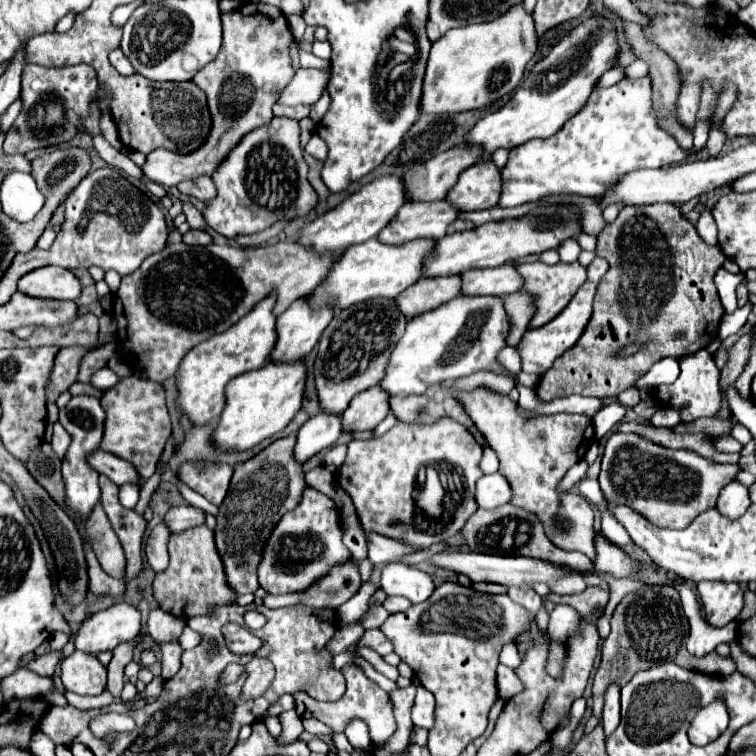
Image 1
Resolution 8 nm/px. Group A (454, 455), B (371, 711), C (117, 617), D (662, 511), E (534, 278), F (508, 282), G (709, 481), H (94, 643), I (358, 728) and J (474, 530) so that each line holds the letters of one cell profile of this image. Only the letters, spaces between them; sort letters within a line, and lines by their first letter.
A
B
C H
D G
E
F
I
J

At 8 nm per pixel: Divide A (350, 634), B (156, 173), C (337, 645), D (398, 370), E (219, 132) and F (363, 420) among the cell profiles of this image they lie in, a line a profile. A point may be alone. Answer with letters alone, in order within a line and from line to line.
A C
B E
D
F

